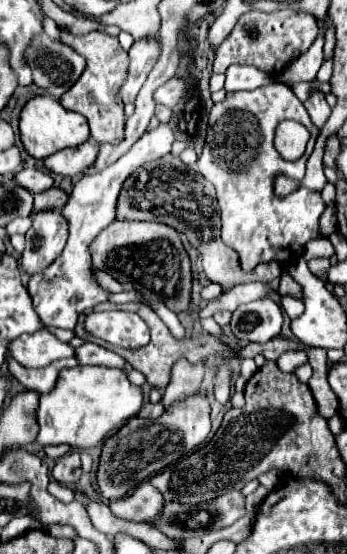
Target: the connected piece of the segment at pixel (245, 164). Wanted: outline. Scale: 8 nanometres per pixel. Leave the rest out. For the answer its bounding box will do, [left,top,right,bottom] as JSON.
[197,83,325,271]

